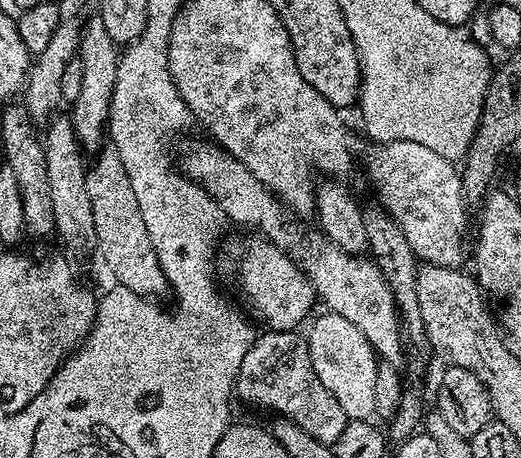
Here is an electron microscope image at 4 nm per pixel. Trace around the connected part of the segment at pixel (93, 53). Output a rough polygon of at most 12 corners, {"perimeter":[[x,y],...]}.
{"perimeter":[[94,16],[76,57],[84,81],[68,117],[83,151],[108,134],[120,47]]}

